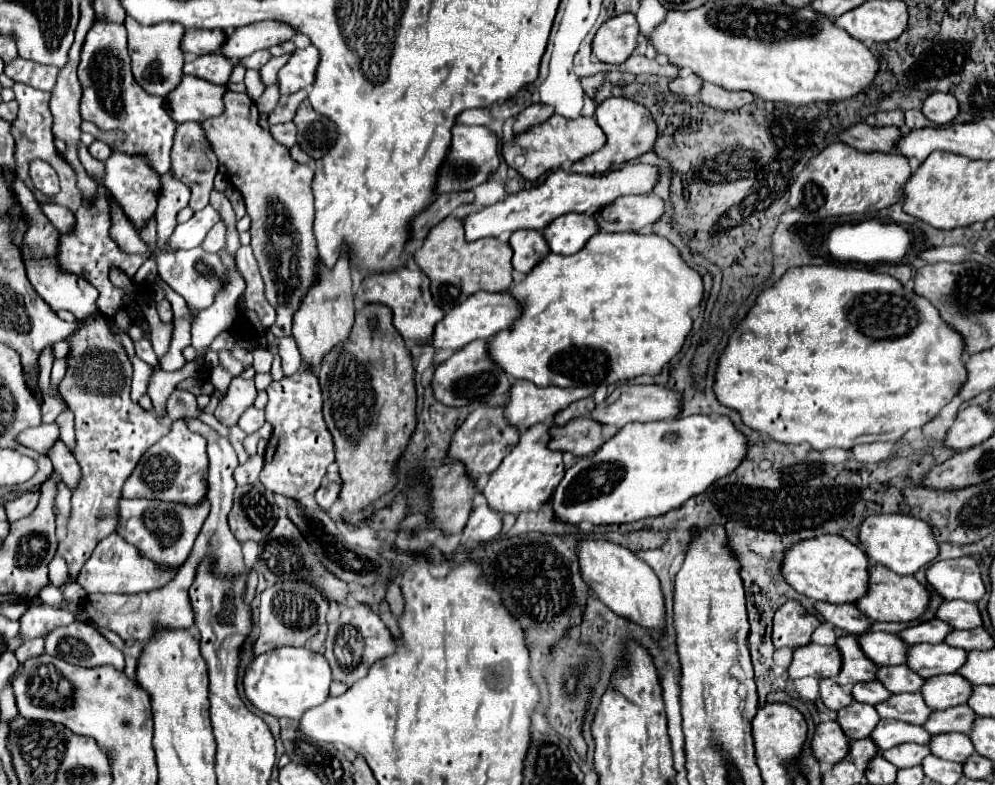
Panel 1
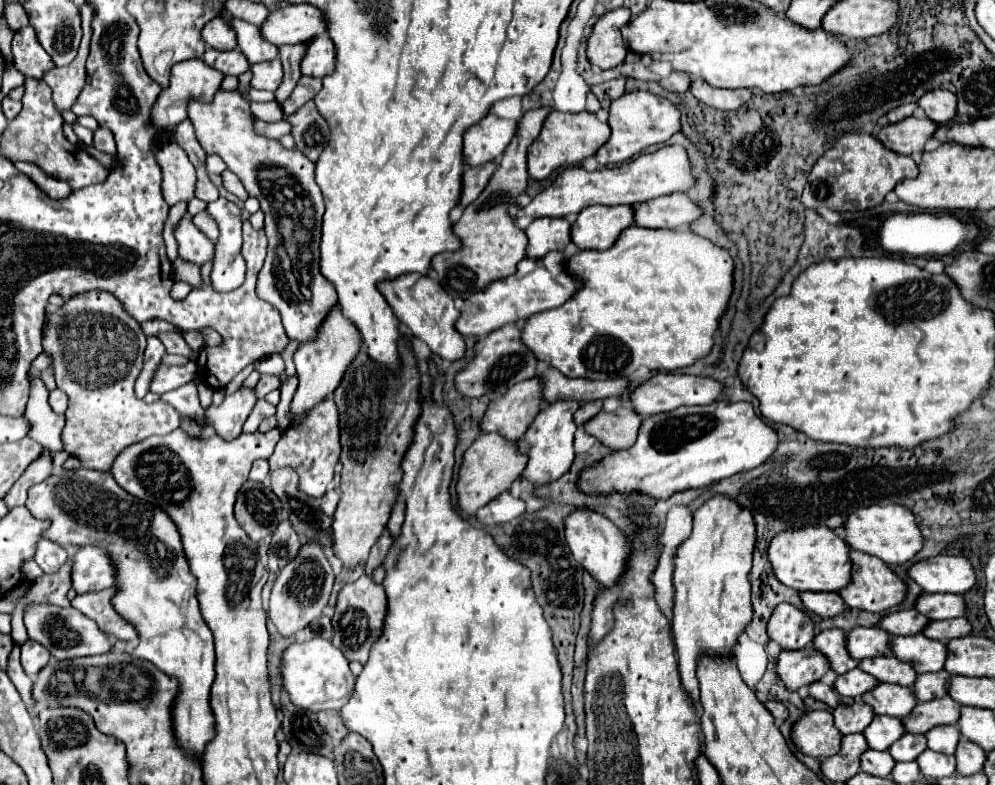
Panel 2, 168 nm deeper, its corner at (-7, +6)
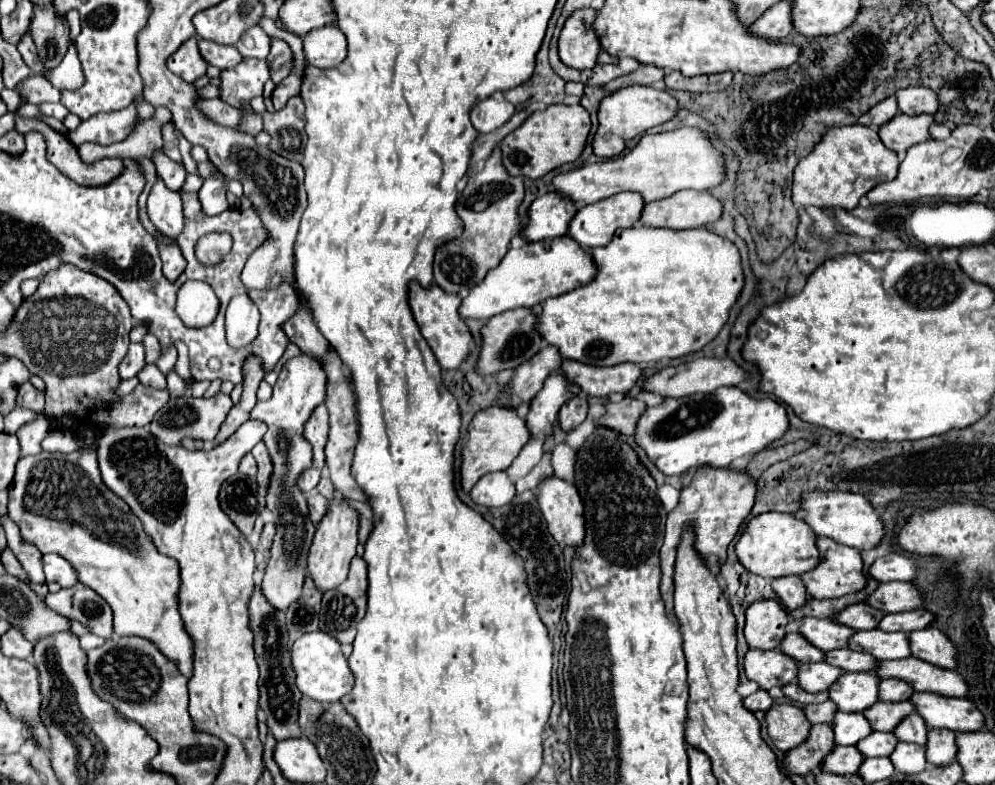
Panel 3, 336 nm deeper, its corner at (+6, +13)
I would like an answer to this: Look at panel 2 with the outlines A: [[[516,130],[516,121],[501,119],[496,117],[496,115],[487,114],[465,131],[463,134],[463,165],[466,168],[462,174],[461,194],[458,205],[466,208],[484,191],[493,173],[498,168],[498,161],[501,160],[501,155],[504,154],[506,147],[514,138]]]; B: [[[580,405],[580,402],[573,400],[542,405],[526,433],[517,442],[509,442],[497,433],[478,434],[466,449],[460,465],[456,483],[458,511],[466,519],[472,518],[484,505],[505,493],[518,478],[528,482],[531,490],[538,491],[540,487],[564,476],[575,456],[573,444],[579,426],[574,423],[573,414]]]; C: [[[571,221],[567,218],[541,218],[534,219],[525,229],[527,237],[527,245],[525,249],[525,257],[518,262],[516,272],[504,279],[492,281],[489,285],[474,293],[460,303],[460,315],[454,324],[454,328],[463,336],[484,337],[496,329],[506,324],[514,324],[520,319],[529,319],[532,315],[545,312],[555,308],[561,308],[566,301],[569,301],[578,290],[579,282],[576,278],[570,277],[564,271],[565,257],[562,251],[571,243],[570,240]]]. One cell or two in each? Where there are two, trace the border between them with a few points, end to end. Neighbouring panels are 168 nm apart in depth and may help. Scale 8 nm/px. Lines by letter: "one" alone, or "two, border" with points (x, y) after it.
A: two, border (497, 161), (494, 159), (480, 166), (466, 167)
B: two, border (517, 442), (516, 447), (527, 459), (519, 475), (520, 477)
C: two, border (561, 252), (548, 252), (538, 258), (525, 256)

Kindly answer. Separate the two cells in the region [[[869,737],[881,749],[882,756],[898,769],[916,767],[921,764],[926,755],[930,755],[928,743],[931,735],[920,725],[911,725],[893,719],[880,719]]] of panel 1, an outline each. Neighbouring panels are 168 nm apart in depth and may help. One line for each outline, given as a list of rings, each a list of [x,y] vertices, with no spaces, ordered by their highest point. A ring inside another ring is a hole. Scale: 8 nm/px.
[[[880,719],[869,737],[881,752],[906,742],[928,745],[931,739],[931,735],[923,730],[923,726],[893,719]]]
[[[906,742],[892,749],[882,751],[881,754],[898,769],[906,769],[920,765],[925,756],[930,755],[930,750],[928,745]]]

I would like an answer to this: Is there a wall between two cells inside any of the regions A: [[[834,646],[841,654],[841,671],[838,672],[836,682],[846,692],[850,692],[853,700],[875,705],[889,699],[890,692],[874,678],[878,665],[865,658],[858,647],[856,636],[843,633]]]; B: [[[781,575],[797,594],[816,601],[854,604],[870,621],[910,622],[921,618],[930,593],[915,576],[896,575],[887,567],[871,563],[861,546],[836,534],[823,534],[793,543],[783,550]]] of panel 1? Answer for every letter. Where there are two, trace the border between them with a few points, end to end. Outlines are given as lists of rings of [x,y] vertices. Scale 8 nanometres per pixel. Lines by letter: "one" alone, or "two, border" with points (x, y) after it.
A: two, border (875, 679), (856, 682), (850, 688), (850, 691)
B: two, border (869, 561), (865, 572), (865, 592), (854, 603)

